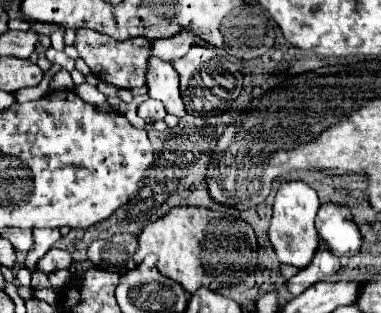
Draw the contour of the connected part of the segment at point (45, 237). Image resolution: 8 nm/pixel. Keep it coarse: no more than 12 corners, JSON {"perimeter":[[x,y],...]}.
{"perimeter":[[34,230],[34,248],[24,266],[34,272],[38,260],[60,240],[60,232]]}

